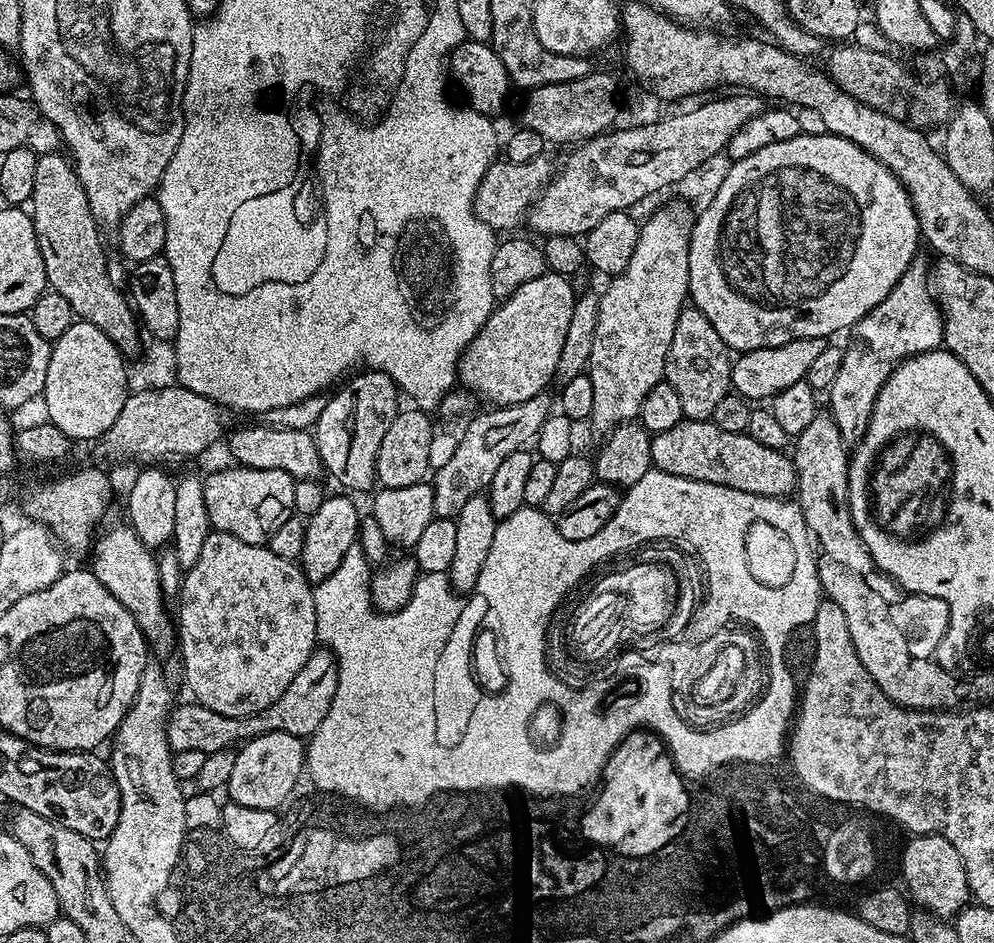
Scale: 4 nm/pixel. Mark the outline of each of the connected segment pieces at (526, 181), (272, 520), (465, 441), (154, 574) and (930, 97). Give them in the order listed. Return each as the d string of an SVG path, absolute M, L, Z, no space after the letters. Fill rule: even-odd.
M547 155L534 158L530 162L511 164L509 160L497 159L482 174L482 182L474 194L474 214L497 234L508 234L519 224L525 223L528 211L536 203L544 187L554 175L554 164ZM509 231L509 232L508 232ZM504 232L504 233L503 233Z
M231 467L203 477L206 514L210 514L215 531L242 538L242 542L267 545L275 531L294 514L296 480L282 470Z
M547 391L539 392L526 402L496 406L488 410L492 412L484 412L481 416L473 415L467 421L469 424L465 426L456 449L449 454L448 461L436 474L433 473L435 517L454 518L458 510L462 510L462 506L470 502L470 498L481 495L487 489L490 478L494 478L499 464L506 457L535 441L536 435L542 430L542 422L546 422L546 418L554 412L553 397L551 400L548 395Z
M127 522L106 528L95 537L90 553L91 572L96 575L98 582L102 582L102 586L106 586L106 590L110 590L110 594L114 594L114 598L118 598L118 602L122 602L122 606L126 606L126 610L130 610L134 622L138 622L148 642L149 649L155 655L156 652L160 656L168 656L171 652L173 655L178 644L178 633L173 617L170 612L168 616L168 608L164 605L166 597L158 578L157 557L153 549L144 545L142 538L134 534L131 524Z
M844 42L832 53L829 51L826 73L846 94L858 98L866 106L888 114L892 119L906 122L911 128L929 130L947 125L952 117L952 92L940 80L919 80L908 68L903 68L892 56L875 52L872 48L859 48L856 42Z

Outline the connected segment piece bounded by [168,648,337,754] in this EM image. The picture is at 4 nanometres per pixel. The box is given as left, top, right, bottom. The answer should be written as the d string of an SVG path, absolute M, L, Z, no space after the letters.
M317 648L306 660L306 665L290 682L281 698L258 714L248 716L226 716L217 714L209 707L195 702L180 703L173 707L168 717L168 744L173 753L199 750L210 754L231 749L234 743L247 742L266 733L284 732L300 739L310 738L329 713L330 704L337 690L336 657L331 649Z

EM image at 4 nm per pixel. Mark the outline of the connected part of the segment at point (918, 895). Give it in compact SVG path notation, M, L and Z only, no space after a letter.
M913 835L912 840L903 845L899 871L902 876L904 874L905 885L903 884L903 887L907 895L923 911L932 912L935 916L955 918L969 903L970 893L966 882L966 866L958 850L954 850L954 846L946 842L946 838L934 835Z

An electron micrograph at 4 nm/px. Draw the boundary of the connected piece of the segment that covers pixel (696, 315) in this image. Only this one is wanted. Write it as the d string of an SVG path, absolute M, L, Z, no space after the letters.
M686 306L678 314L678 326L674 326L674 338L670 342L670 350L666 350L666 366L664 367L664 380L670 386L674 386L678 399L682 402L682 410L689 420L711 420L714 410L717 409L718 402L733 391L732 386L732 366L734 356L718 338L718 330L710 326L706 319L706 314L698 310L695 306Z

